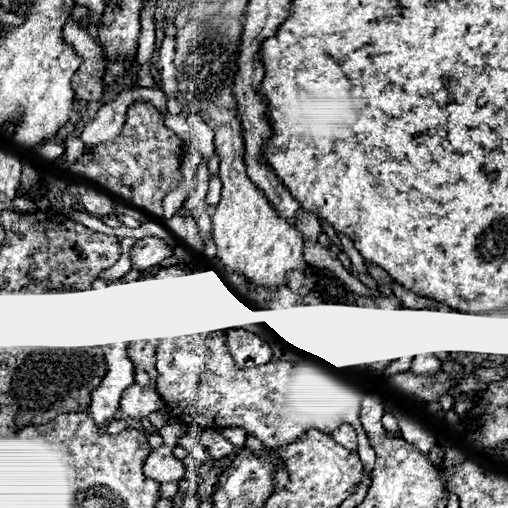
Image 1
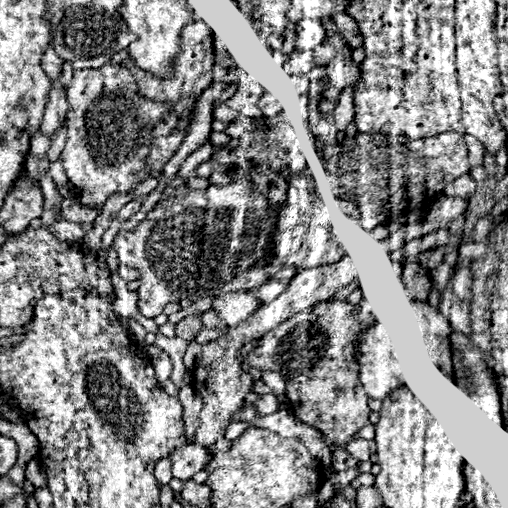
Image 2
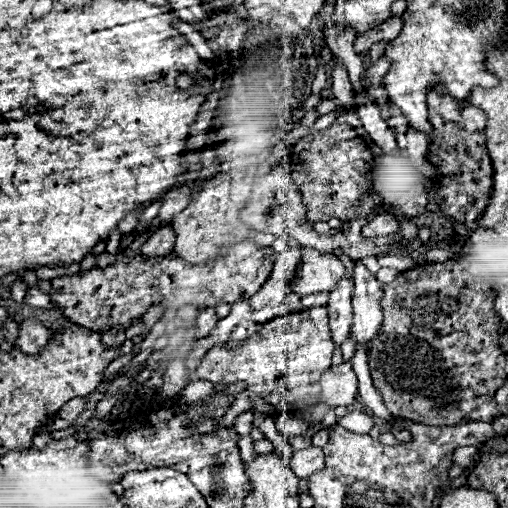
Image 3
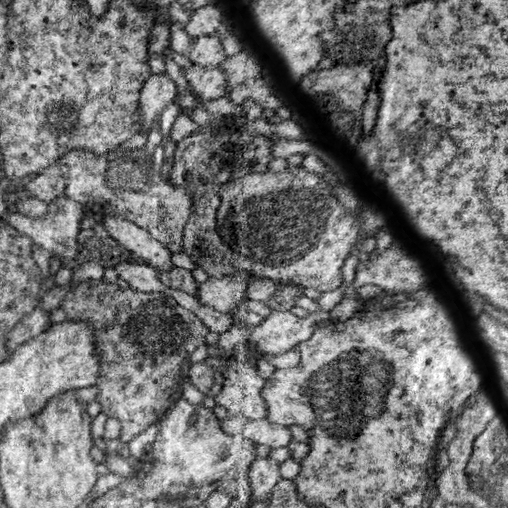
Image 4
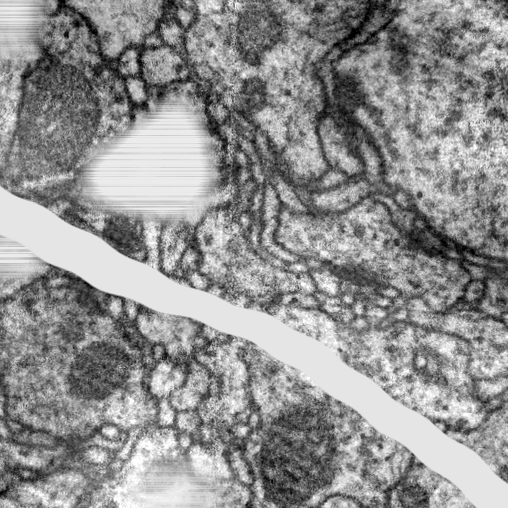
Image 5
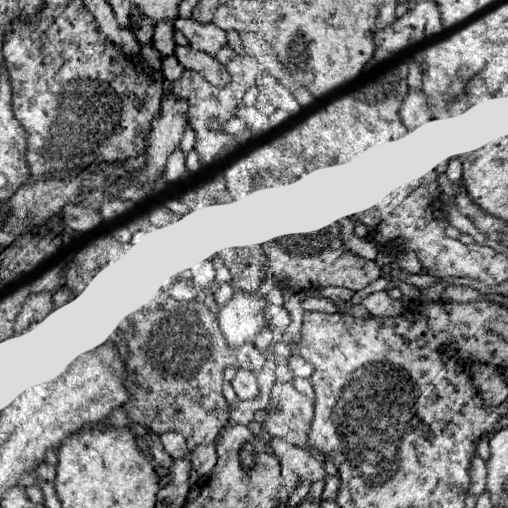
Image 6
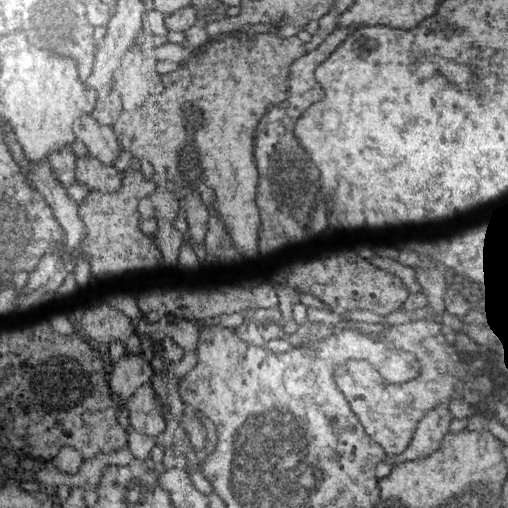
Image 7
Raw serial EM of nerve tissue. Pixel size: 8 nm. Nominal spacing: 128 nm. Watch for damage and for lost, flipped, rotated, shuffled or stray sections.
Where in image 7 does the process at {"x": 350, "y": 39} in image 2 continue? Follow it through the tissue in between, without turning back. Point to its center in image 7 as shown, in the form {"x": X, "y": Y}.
{"x": 62, "y": 164}

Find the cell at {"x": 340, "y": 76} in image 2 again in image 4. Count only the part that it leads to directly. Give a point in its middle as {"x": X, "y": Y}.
{"x": 157, "y": 93}

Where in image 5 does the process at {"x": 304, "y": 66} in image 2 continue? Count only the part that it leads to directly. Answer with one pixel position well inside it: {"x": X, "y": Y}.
{"x": 170, "y": 33}

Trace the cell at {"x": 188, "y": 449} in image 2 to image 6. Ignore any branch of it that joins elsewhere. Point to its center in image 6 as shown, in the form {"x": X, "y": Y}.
{"x": 298, "y": 461}

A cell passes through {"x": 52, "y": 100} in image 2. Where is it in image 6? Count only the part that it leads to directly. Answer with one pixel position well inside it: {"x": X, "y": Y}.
{"x": 415, "y": 115}

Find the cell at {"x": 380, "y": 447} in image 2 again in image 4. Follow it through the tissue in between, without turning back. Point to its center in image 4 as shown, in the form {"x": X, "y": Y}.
{"x": 45, "y": 471}

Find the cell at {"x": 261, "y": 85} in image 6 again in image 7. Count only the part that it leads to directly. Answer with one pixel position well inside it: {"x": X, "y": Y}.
{"x": 197, "y": 220}

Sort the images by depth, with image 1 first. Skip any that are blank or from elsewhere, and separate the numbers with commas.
1, 3, 5, 7, 6, 4, 2

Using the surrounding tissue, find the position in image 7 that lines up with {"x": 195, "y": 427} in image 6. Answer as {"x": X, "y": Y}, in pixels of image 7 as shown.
{"x": 84, "y": 450}

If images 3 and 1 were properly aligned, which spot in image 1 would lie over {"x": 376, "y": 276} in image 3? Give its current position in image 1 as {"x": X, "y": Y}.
{"x": 109, "y": 236}

